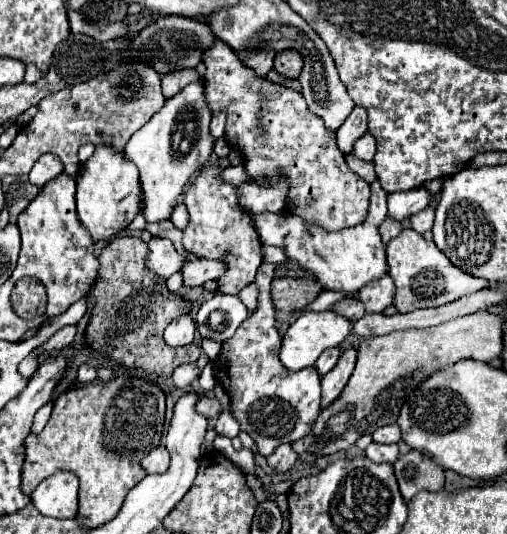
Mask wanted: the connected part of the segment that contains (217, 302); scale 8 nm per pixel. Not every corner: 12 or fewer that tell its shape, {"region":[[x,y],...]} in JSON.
{"region":[[216,294],[200,306],[202,338],[234,336],[248,310],[236,294]]}

